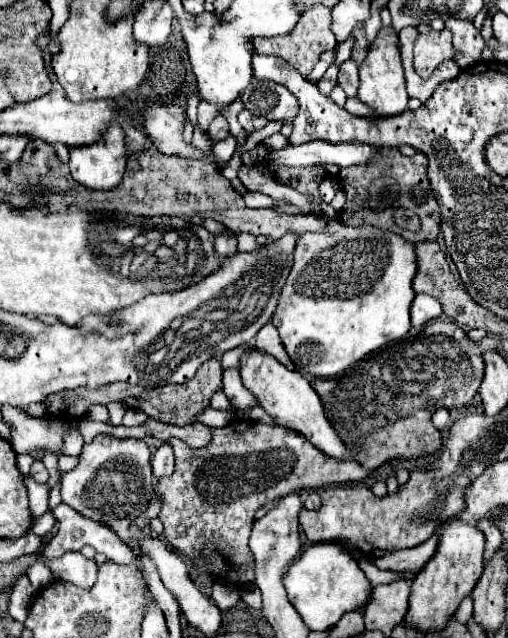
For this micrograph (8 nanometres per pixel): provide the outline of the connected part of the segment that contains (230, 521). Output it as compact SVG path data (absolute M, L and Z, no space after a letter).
M234 423L222 429L212 429L212 443L204 447L204 451L192 451L180 439L168 439L166 443L174 449L176 469L170 477L162 477L154 485L164 501L158 515L158 519L164 523L164 537L190 561L200 559L200 563L206 563L216 577L232 581L234 585L250 585L254 581L254 559L248 549L248 537L254 523L254 513L262 505L304 489L362 483L370 477L376 477L374 471L364 469L358 461L336 461L324 455L320 449L312 447L304 435L288 431L280 425Z

